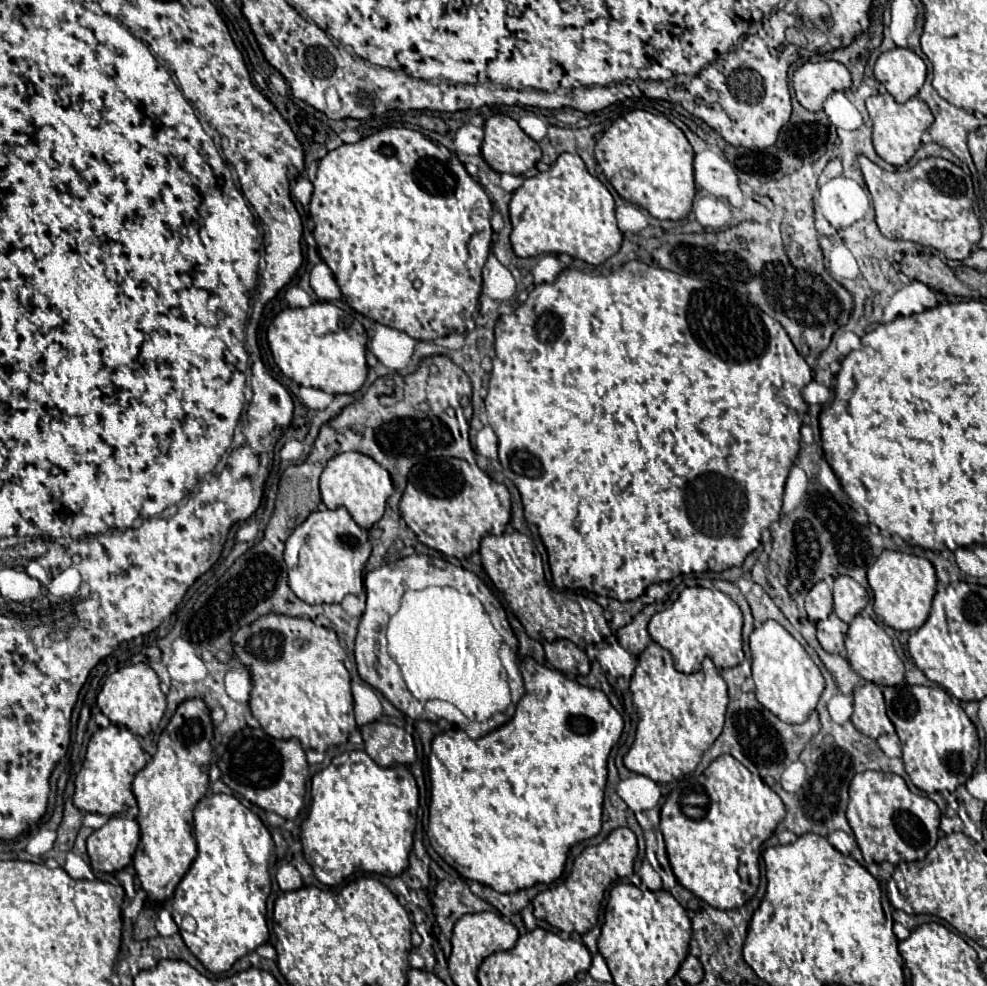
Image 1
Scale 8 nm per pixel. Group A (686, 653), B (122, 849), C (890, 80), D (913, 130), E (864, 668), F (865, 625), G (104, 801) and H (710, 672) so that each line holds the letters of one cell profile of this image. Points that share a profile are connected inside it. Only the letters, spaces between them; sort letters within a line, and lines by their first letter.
A
B
C
D
E F
G
H

